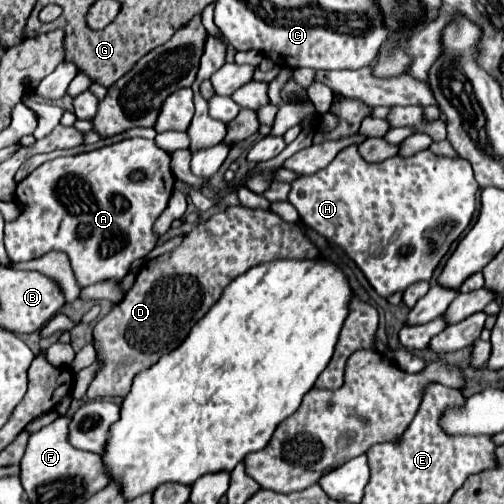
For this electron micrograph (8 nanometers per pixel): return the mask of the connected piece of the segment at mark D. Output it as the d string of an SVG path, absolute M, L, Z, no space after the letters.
M235 206L211 216L203 224L197 224L185 236L179 248L145 262L135 278L133 288L125 294L125 298L117 306L113 306L113 310L107 316L103 316L97 322L93 338L95 338L95 346L103 354L105 366L89 384L87 398L89 400L115 398L115 396L123 398L131 388L133 376L153 366L163 354L175 350L187 338L191 326L197 320L201 320L207 314L207 310L219 300L219 296L229 286L229 282L245 274L249 268L265 262L273 262L273 260L317 260L317 258L321 258L321 252L315 248L315 244L309 242L309 238L301 232L301 228L297 224L283 222L271 210L249 210L249 208Z

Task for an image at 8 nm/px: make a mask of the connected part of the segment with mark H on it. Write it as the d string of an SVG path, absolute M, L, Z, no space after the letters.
M351 144L349 148L343 148L321 172L293 180L287 200L297 208L305 226L343 248L345 254L361 268L375 292L387 298L393 292L403 292L413 282L431 278L453 240L457 240L469 226L475 212L477 190L479 184L473 178L471 164L463 158L445 158L431 150L423 150L411 158L393 156L373 164L361 158L357 144Z

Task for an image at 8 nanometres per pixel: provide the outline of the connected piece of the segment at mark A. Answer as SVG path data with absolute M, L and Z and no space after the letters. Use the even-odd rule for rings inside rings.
M129 138L85 154L43 162L17 184L15 200L23 210L15 222L5 224L7 254L13 262L25 262L43 256L45 252L59 250L69 256L81 286L89 286L105 278L121 280L129 272L133 260L145 258L155 248L157 236L153 234L153 222L165 210L173 192L173 182L175 176L169 168L169 154L163 152L155 140L147 138ZM133 170L143 170L147 178L141 184L131 184L129 172Z

